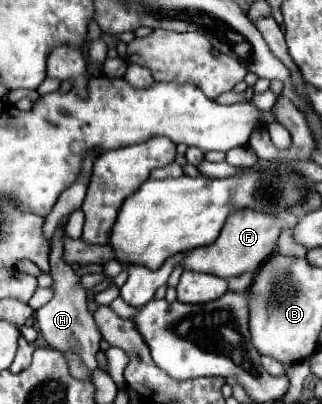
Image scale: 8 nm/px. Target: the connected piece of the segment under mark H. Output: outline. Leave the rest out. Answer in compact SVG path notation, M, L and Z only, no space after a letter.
M66 217L62 219L62 225L58 227L58 233L54 233L54 241L52 241L52 253L50 253L50 265L52 265L52 277L54 277L54 297L50 303L46 303L44 307L40 307L34 315L38 321L38 329L42 333L42 337L46 339L48 345L52 345L58 351L66 351L66 349L76 349L82 357L82 361L86 363L88 369L94 371L98 367L96 355L100 351L100 341L102 341L102 333L92 317L92 313L86 307L86 289L80 285L80 279L74 275L72 267L68 263L62 261L62 237L64 237L64 227Z

